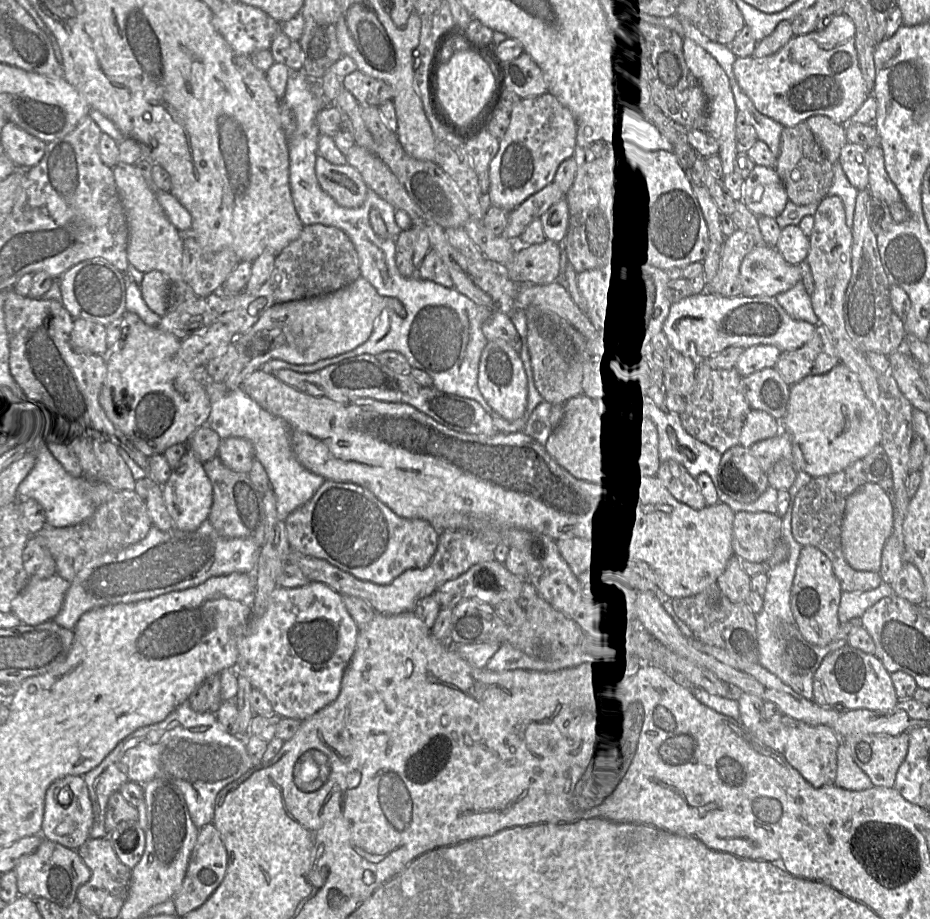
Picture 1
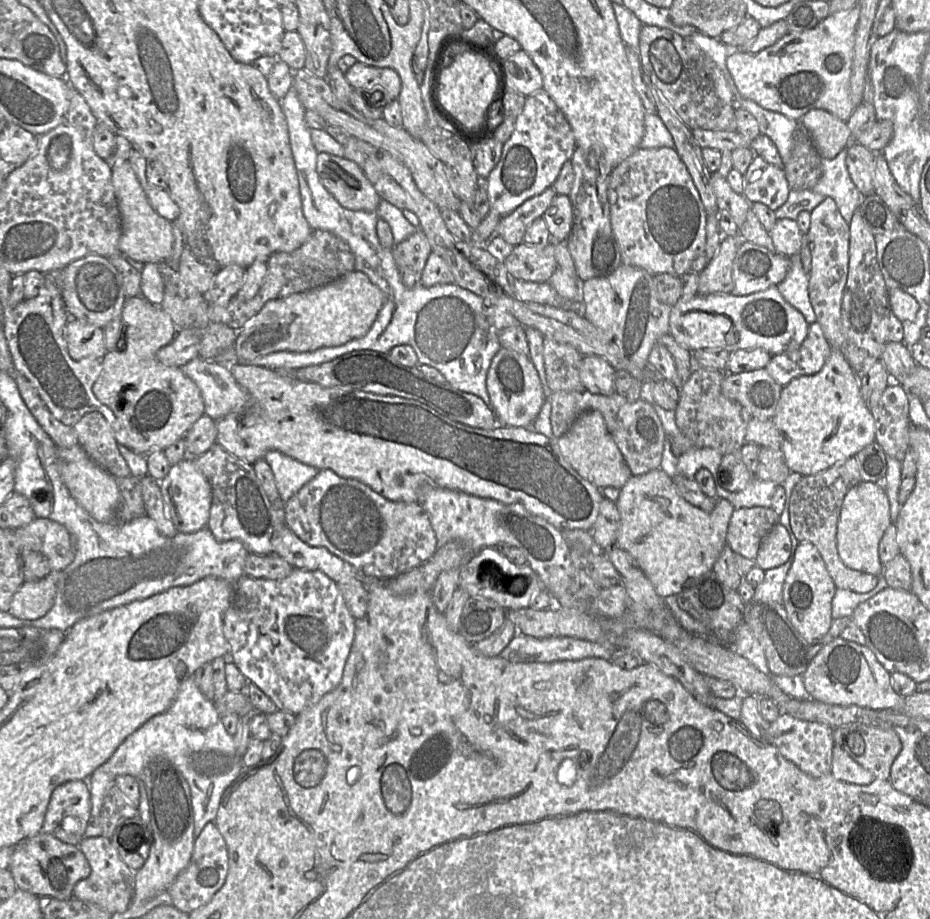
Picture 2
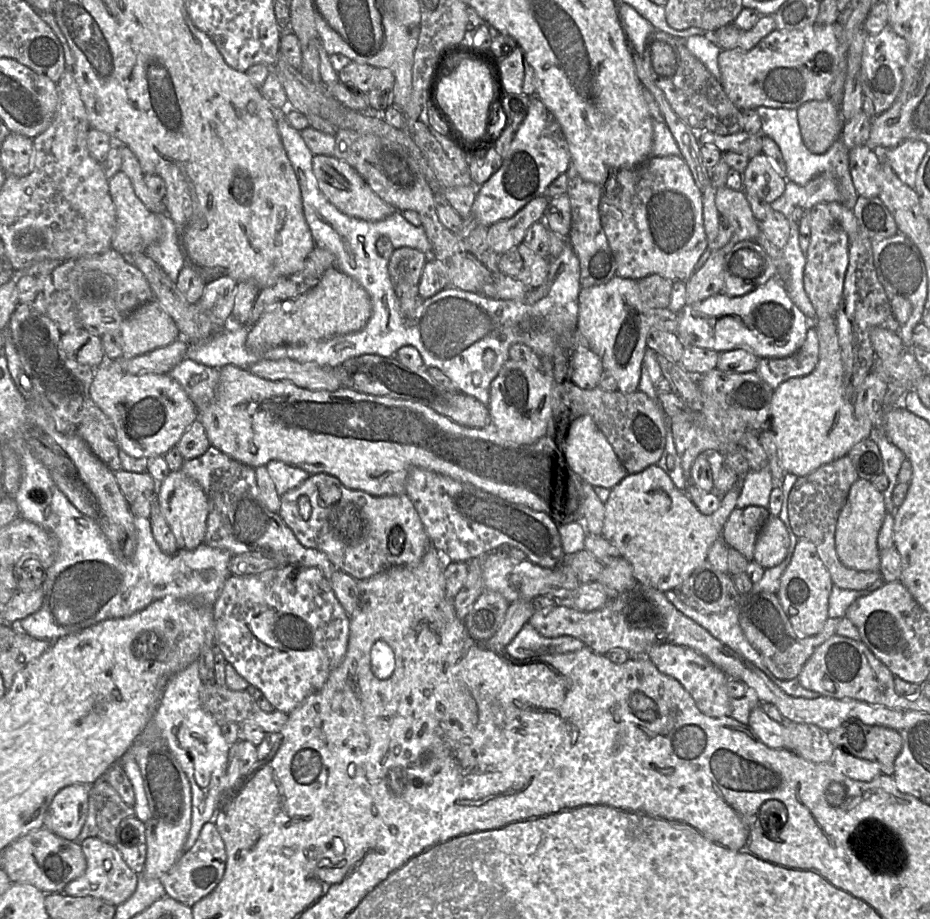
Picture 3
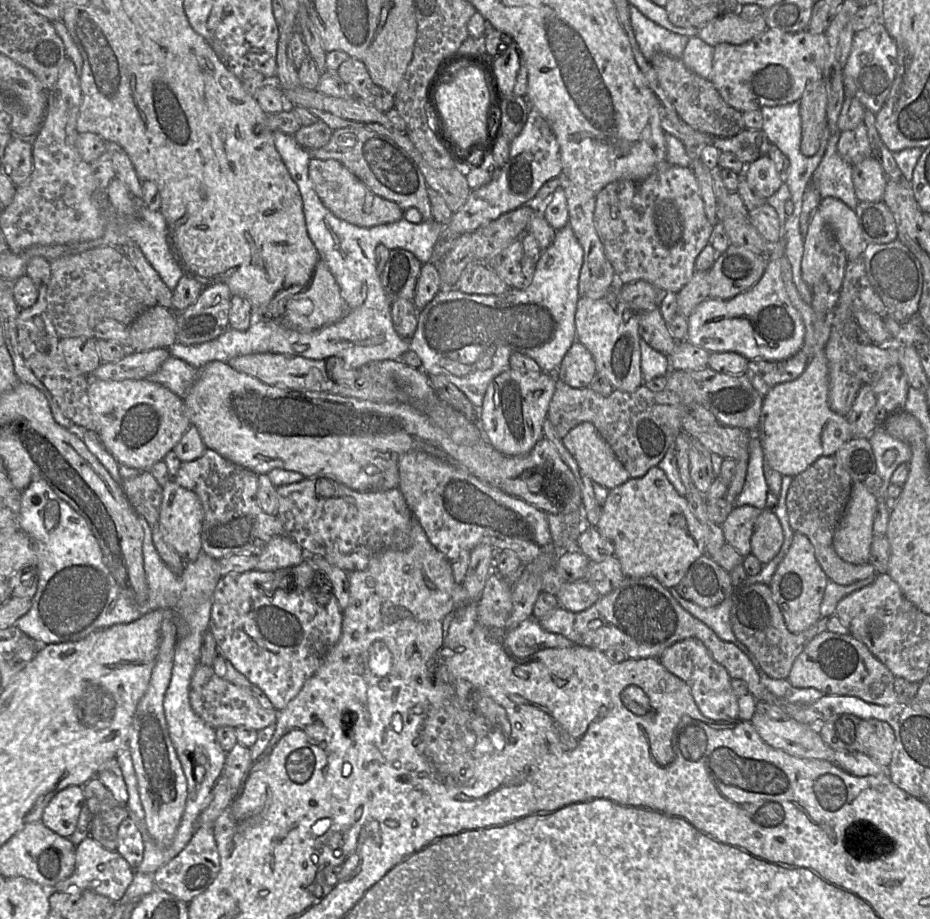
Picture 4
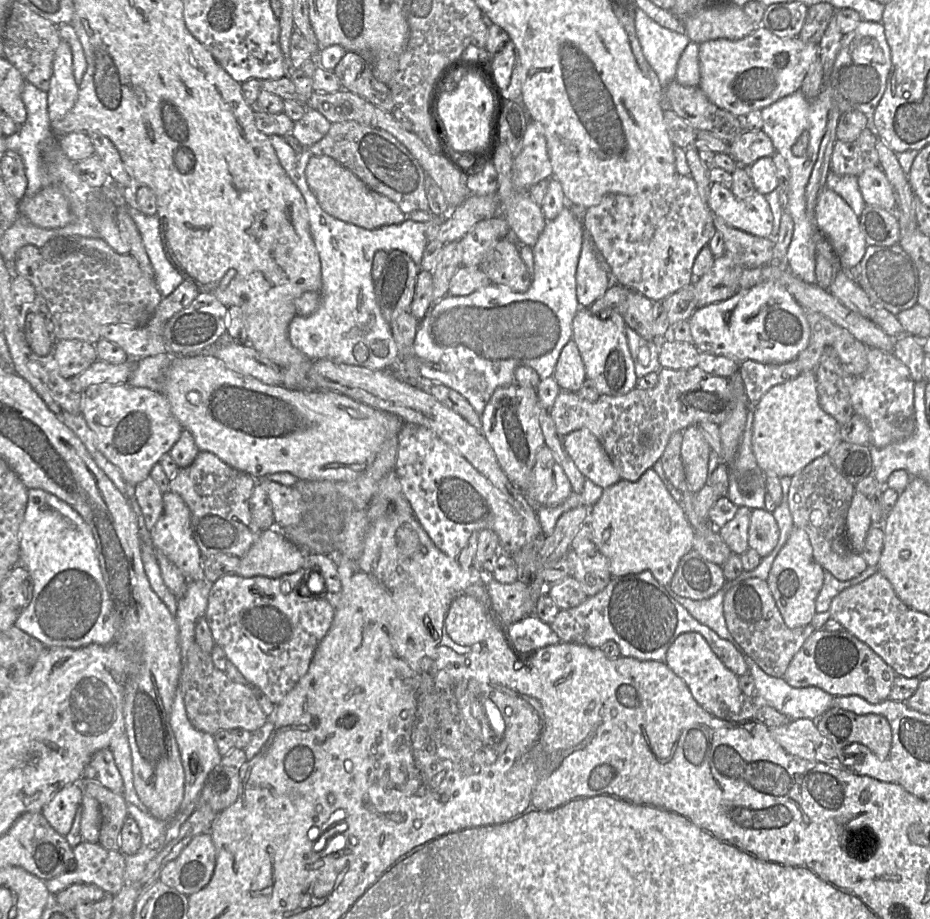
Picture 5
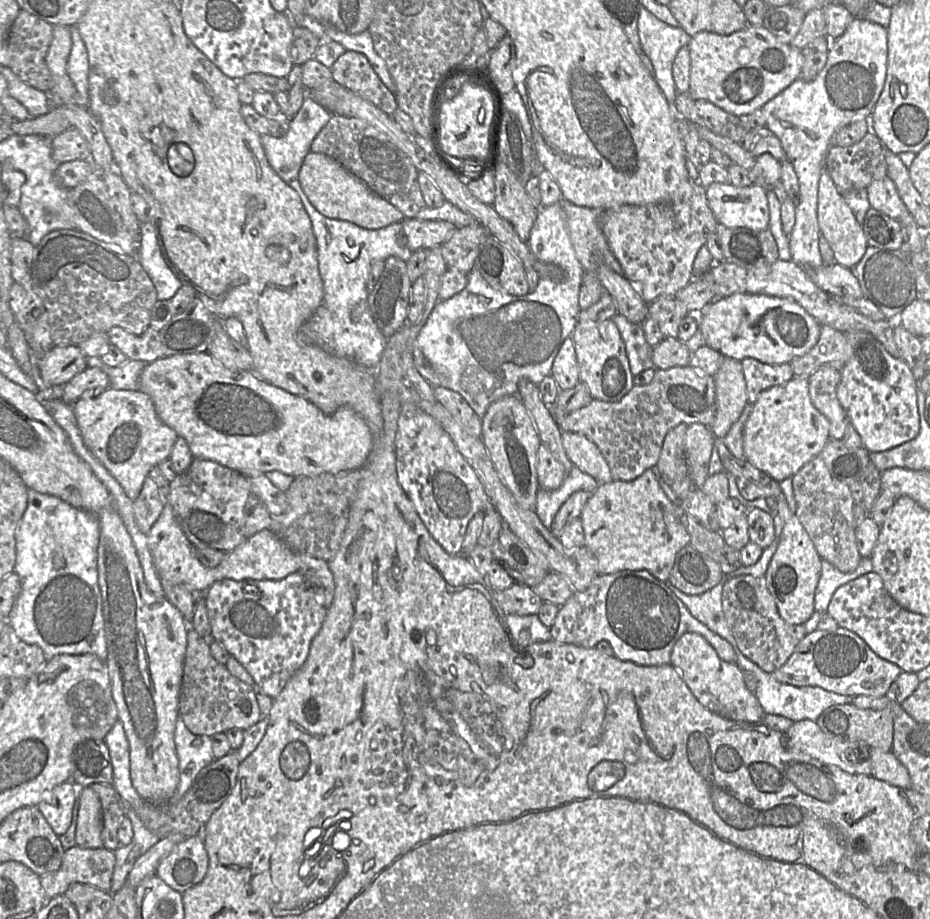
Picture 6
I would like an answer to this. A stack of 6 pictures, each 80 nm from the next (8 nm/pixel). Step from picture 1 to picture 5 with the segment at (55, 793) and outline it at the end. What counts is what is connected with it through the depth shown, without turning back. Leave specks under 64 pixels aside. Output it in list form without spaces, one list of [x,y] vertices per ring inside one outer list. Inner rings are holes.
[[[80,783],[69,784],[60,789],[43,807],[41,814],[60,835],[69,833],[79,806],[82,805]]]

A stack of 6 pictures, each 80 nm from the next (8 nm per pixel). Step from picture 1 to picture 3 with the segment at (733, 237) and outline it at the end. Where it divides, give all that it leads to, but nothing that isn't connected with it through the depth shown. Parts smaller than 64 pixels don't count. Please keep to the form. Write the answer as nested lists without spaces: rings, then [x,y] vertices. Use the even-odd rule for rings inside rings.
[[[712,248],[705,264],[686,281],[686,305],[720,294],[724,288],[724,248]]]

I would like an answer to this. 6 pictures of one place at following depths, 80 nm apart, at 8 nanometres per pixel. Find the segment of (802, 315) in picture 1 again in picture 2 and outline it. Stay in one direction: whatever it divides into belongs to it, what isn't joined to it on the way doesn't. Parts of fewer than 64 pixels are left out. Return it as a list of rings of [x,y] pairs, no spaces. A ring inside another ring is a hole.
[[[800,254],[789,257],[790,265],[785,279],[778,284],[778,291],[783,298],[796,308],[809,323],[817,321],[809,299],[808,276],[804,272]]]

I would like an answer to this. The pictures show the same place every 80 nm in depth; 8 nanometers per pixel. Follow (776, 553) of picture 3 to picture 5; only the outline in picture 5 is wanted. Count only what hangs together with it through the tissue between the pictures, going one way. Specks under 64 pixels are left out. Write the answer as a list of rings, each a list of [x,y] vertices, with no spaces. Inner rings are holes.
[[[754,509],[750,516],[748,546],[761,558],[769,555],[778,543],[780,531],[772,513]]]

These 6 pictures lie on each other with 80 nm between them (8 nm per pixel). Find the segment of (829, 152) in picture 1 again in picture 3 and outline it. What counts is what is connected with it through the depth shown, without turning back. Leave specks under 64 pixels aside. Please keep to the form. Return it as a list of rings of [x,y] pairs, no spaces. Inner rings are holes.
[[[829,99],[811,100],[797,109],[798,123],[803,142],[814,154],[824,154],[841,138],[844,119],[841,106],[834,105]]]

